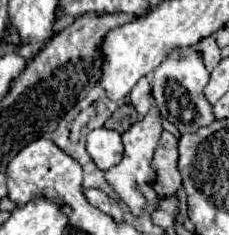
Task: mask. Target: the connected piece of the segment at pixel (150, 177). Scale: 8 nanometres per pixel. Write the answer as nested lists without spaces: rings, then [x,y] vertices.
[[[149,96],[149,100],[151,100],[151,110],[147,112],[147,116],[141,118],[139,122],[135,122],[127,132],[123,132],[125,152],[123,152],[121,162],[117,166],[111,166],[105,172],[105,180],[111,184],[111,188],[121,198],[121,202],[125,202],[129,206],[129,210],[131,210],[133,216],[141,216],[143,210],[145,210],[145,204],[147,204],[145,196],[139,190],[139,184],[153,184],[155,178],[157,178],[151,162],[153,162],[153,154],[155,154],[157,142],[161,138],[163,126],[161,126],[161,112],[159,112],[159,106],[157,106],[155,98]]]

